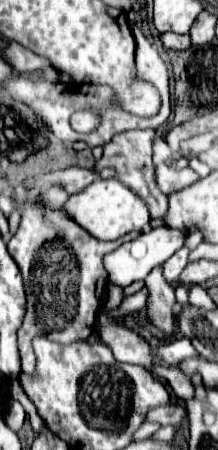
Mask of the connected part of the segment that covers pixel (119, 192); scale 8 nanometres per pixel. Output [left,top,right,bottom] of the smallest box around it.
[63,178,149,242]

